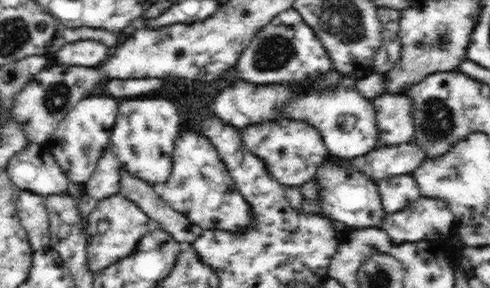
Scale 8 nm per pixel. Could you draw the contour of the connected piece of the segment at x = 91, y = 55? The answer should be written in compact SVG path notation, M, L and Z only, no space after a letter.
M81 40L75 42L75 44L65 44L65 46L61 48L61 52L57 54L57 62L61 62L61 64L67 64L67 66L99 66L99 64L101 64L101 62L103 62L103 60L107 58L107 52L110 52L110 50L112 49L110 46L109 48L107 46L103 46L103 44L108 43L97 42L95 40Z

